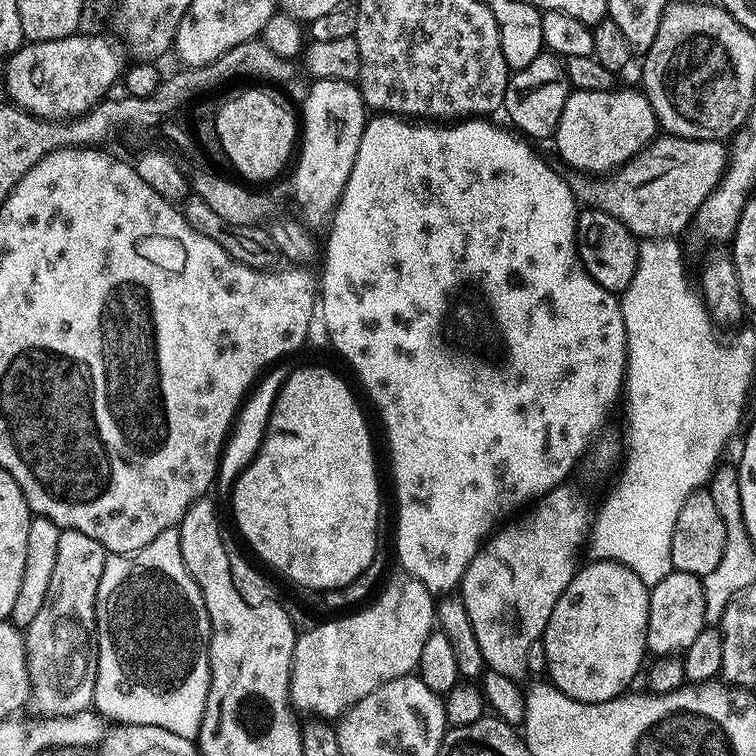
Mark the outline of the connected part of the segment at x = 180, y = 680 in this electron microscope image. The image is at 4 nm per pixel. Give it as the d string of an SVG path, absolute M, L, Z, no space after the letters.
M176 528L162 530L162 534L158 534L158 538L154 538L154 542L150 542L142 550L133 552L130 556L109 555L106 566L102 570L102 582L98 582L98 594L96 595L96 631L94 633L96 646L96 699L94 708L100 716L107 718L109 721L111 721L110 719L118 720L114 722L119 722L124 726L133 724L158 726L162 730L170 730L187 740L199 737L202 718L206 710L206 698L212 685L212 671L210 670L210 662L206 662L206 664L184 664L184 660L180 660L180 658L184 658L184 654L180 652L180 648L184 646L182 644L182 640L184 640L182 638L182 628L184 628L184 618L182 616L194 616L194 618L202 616L202 618L206 618L208 611L206 610L203 592L194 582L194 578L189 575L188 567L184 565L182 550L180 549L180 534Z

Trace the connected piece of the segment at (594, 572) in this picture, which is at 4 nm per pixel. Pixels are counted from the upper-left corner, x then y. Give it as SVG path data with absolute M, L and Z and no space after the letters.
M596 560L591 563L585 563L577 571L570 586L566 586L562 598L558 598L542 637L544 660L548 663L549 674L552 675L549 676L551 683L555 684L568 700L577 700L583 704L615 700L627 689L624 687L639 674L640 662L646 657L650 591L649 585L643 584L623 564L611 560Z

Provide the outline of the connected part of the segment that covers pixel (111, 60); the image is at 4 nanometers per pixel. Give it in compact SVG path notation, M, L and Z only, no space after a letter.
M77 34L57 40L37 40L25 43L6 60L6 86L8 100L15 107L23 108L43 120L64 120L83 115L93 105L100 103L109 95L112 87L117 87L122 76L120 52L104 36L83 36Z

